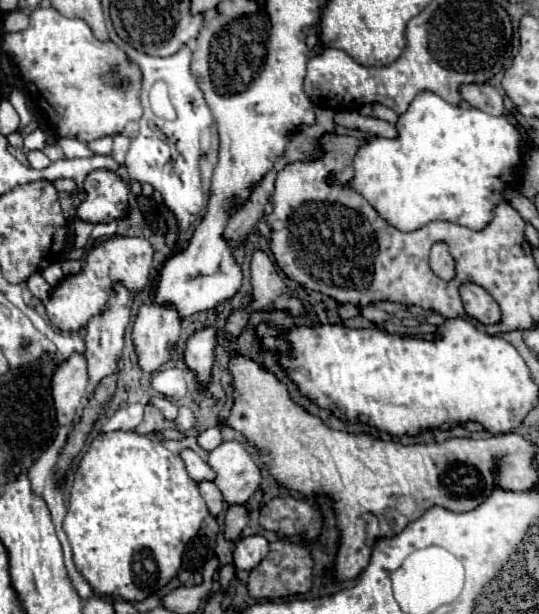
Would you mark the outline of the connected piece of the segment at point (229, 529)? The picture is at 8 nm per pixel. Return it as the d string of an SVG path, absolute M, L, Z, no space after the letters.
M230 506L228 512L226 512L226 518L224 518L224 536L226 540L238 540L242 528L246 526L248 522L248 512L244 506Z

